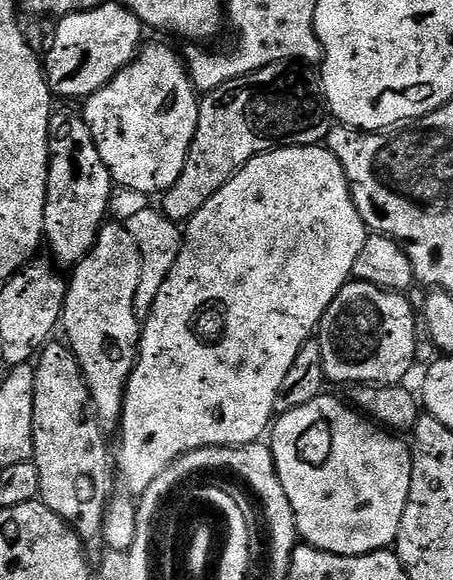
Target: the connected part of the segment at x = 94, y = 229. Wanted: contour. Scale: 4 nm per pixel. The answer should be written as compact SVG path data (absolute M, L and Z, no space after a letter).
M54 112L49 118L49 182L47 183L47 203L45 204L45 236L49 249L53 252L52 260L58 266L75 267L93 248L97 233L106 224L109 212L109 197L114 191L113 176L103 167L99 159L99 147L91 139L84 116L73 113Z

